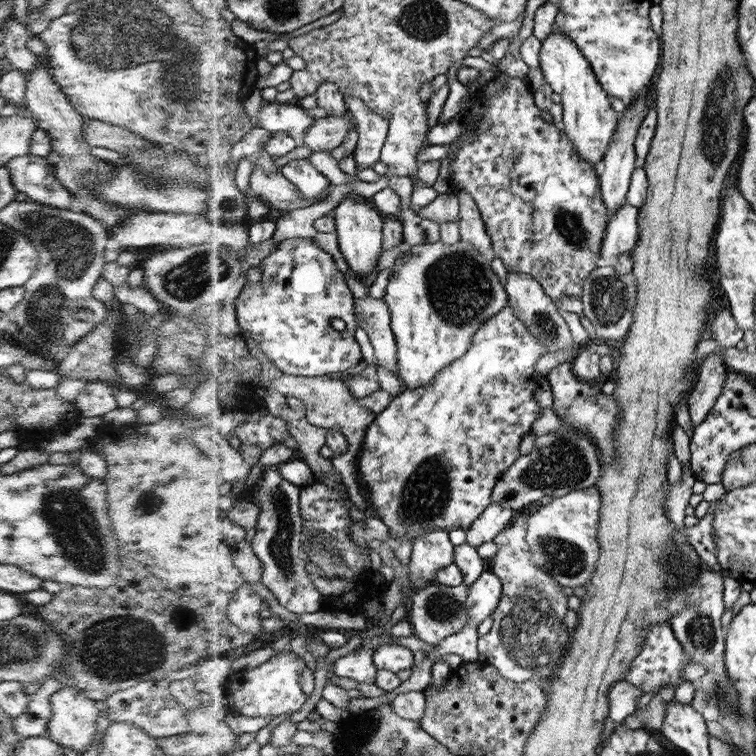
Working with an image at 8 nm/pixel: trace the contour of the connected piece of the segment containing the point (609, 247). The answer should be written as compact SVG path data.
M626 205L616 210L607 222L606 238L602 243L602 260L614 260L618 255L629 253L638 244L639 226L633 206Z

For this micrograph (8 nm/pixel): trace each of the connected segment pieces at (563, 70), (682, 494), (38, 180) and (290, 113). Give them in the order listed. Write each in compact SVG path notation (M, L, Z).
M552 29L541 42L539 68L552 92L562 97L562 128L569 134L577 155L593 165L601 164L609 150L609 142L615 136L620 115L612 109L610 96L601 87L589 59L567 34Z
M691 465L682 467L681 481L678 484L670 483L668 497L665 498L665 510L668 510L669 521L675 524L674 527L685 528L684 510L689 505L688 501L692 496L692 485L696 482Z
M28 153L13 158L6 168L14 188L34 202L62 209L71 206L71 192L56 178L55 167L47 157Z
M263 102L258 114L261 126L273 133L289 132L300 143L304 143L308 131L317 123L308 110L290 103Z

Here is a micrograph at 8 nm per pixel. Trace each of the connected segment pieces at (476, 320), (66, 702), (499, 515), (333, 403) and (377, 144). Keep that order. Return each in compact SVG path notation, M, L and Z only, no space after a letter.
M461 239L454 245L445 244L443 241L431 242L430 244L422 244L414 246L408 255L404 255L393 267L390 275L390 283L387 288L387 295L384 297L385 302L390 306L392 312L392 329L398 337L400 347L400 380L407 386L408 389L422 388L428 386L446 367L450 367L452 363L462 359L464 354L473 345L473 339L476 333L487 321L492 319L494 315L501 313L506 307L506 292L504 286L500 284L498 276L492 272L490 268L490 260L488 258L478 258L478 251L467 242L462 242Z
M60 687L50 697L52 705L52 716L47 722L47 732L52 740L66 748L71 748L79 753L84 753L95 742L98 732L99 702L88 698L87 695L77 687Z
M491 503L485 512L465 530L465 542L477 547L484 542L492 541L501 530L512 522L518 512L518 509L508 508L503 504Z
M283 374L278 379L274 379L268 388L282 392L284 396L294 396L302 400L306 406L306 418L310 424L320 426L320 428L338 429L348 437L349 451L342 456L334 457L335 467L342 474L345 486L349 488L349 493L354 502L358 504L360 510L367 517L378 518L378 514L371 504L370 498L366 495L361 484L359 473L359 456L366 442L369 427L377 419L377 414L370 408L362 406L357 397L352 394L350 387L344 383L344 379L332 379L329 377L310 377Z
M346 97L346 101L361 134L358 148L355 150L357 163L360 170L370 168L381 161L383 148L387 142L393 140L392 122L383 118L379 112L374 113L372 108L358 98Z

